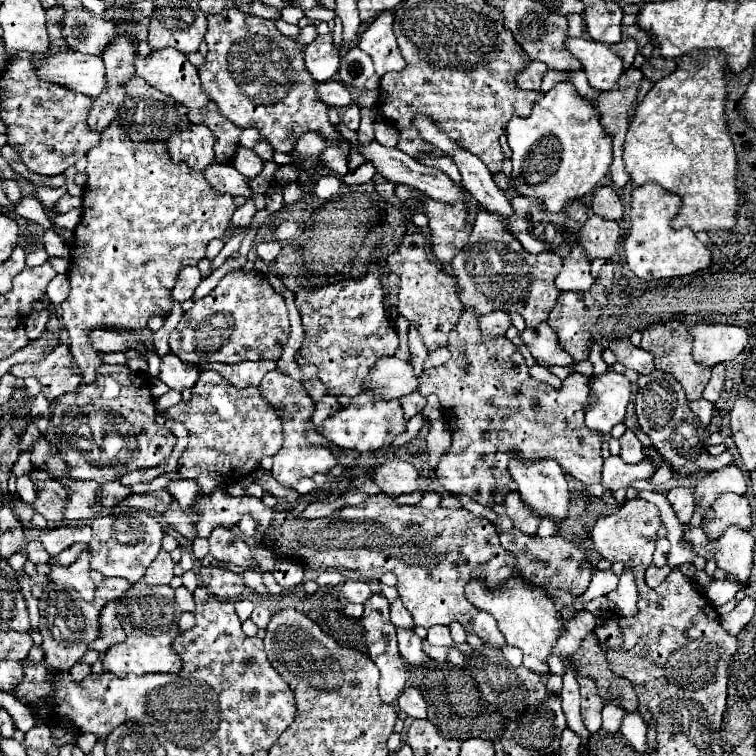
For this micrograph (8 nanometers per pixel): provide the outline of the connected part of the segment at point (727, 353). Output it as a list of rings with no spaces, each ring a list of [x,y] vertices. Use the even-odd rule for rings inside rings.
[[[697,324],[693,334],[693,358],[701,366],[729,362],[743,350],[743,328],[731,324]]]

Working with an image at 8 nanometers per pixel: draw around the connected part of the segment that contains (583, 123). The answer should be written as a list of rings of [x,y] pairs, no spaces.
[[[561,82],[543,94],[531,116],[513,118],[507,126],[507,140],[513,150],[513,188],[521,196],[539,198],[549,212],[559,212],[569,202],[595,190],[613,158],[613,140],[599,118],[595,104],[581,98],[569,82]]]

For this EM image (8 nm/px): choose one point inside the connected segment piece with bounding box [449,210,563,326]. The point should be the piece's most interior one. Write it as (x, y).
(494, 272)

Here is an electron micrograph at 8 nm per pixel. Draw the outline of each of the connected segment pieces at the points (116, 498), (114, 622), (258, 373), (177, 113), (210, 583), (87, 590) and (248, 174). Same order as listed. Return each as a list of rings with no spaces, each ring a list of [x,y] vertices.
[[[119,482],[103,484],[103,486],[99,486],[99,504],[103,504],[103,506],[115,506],[115,504],[119,504],[125,498],[127,492],[129,490],[125,486],[121,486]]]
[[[109,602],[101,610],[101,616],[99,616],[99,634],[89,644],[89,650],[105,652],[113,644],[123,642],[123,638],[125,638],[125,632],[123,632],[123,628],[119,624],[119,618],[117,618],[117,602]]]
[[[241,362],[235,366],[227,366],[227,364],[207,364],[207,366],[199,366],[195,364],[193,368],[197,368],[199,372],[203,370],[215,370],[219,372],[231,386],[235,388],[249,388],[249,386],[259,386],[261,378],[275,370],[275,362]]]
[[[131,78],[129,82],[123,84],[123,88],[127,96],[125,96],[125,104],[117,108],[117,120],[123,132],[127,132],[131,140],[159,142],[163,138],[169,138],[169,134],[173,134],[175,130],[185,130],[187,126],[191,126],[187,122],[187,110],[183,110],[183,106],[179,106],[179,102],[175,102],[171,96],[155,90],[153,86],[147,86],[143,78]]]
[[[201,566],[199,576],[203,586],[207,586],[211,594],[215,594],[219,600],[237,600],[245,592],[243,578],[225,568]]]
[[[81,552],[77,556],[77,560],[69,566],[61,566],[57,564],[55,558],[49,558],[47,566],[51,568],[51,572],[47,574],[47,578],[51,582],[57,582],[57,584],[69,584],[73,586],[77,592],[81,592],[83,600],[93,600],[93,590],[95,590],[95,584],[89,576],[91,572],[91,566],[89,566],[89,552]]]
[[[239,146],[233,158],[233,166],[245,176],[245,178],[255,178],[257,174],[261,174],[263,170],[263,160],[255,156],[255,152],[251,148],[243,148]]]

